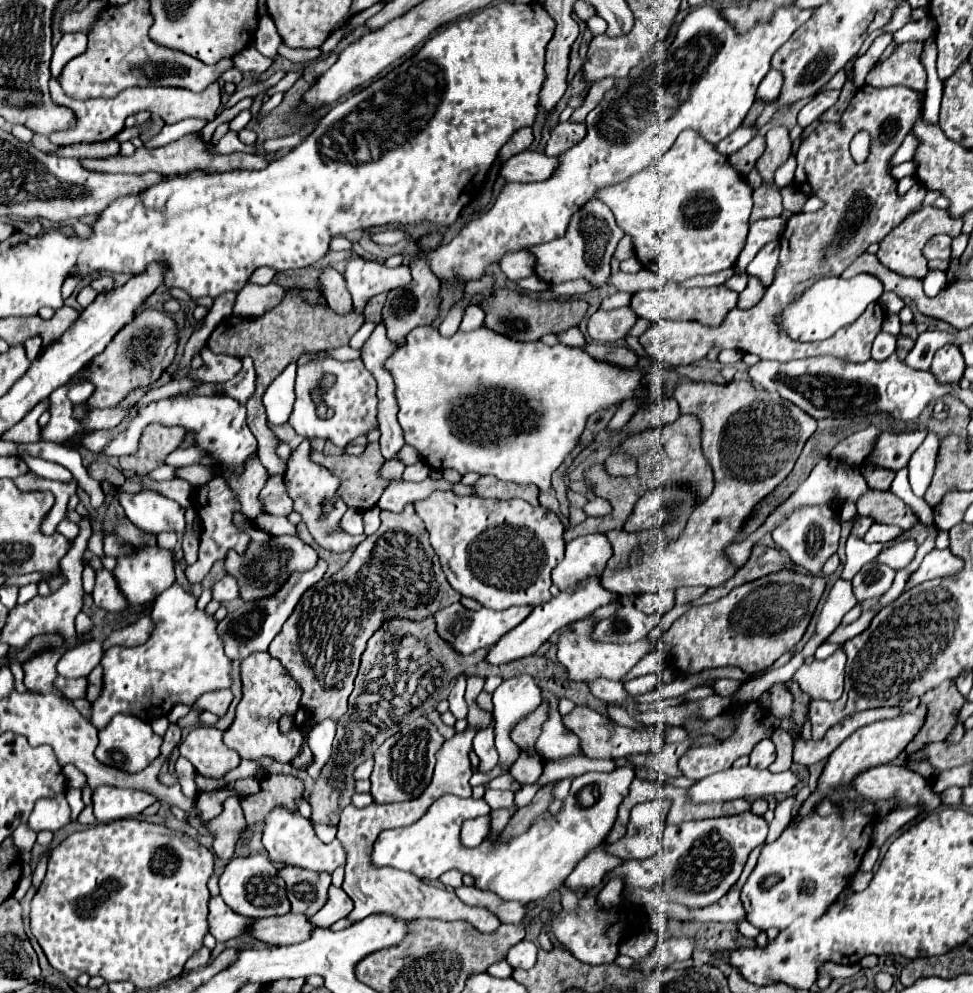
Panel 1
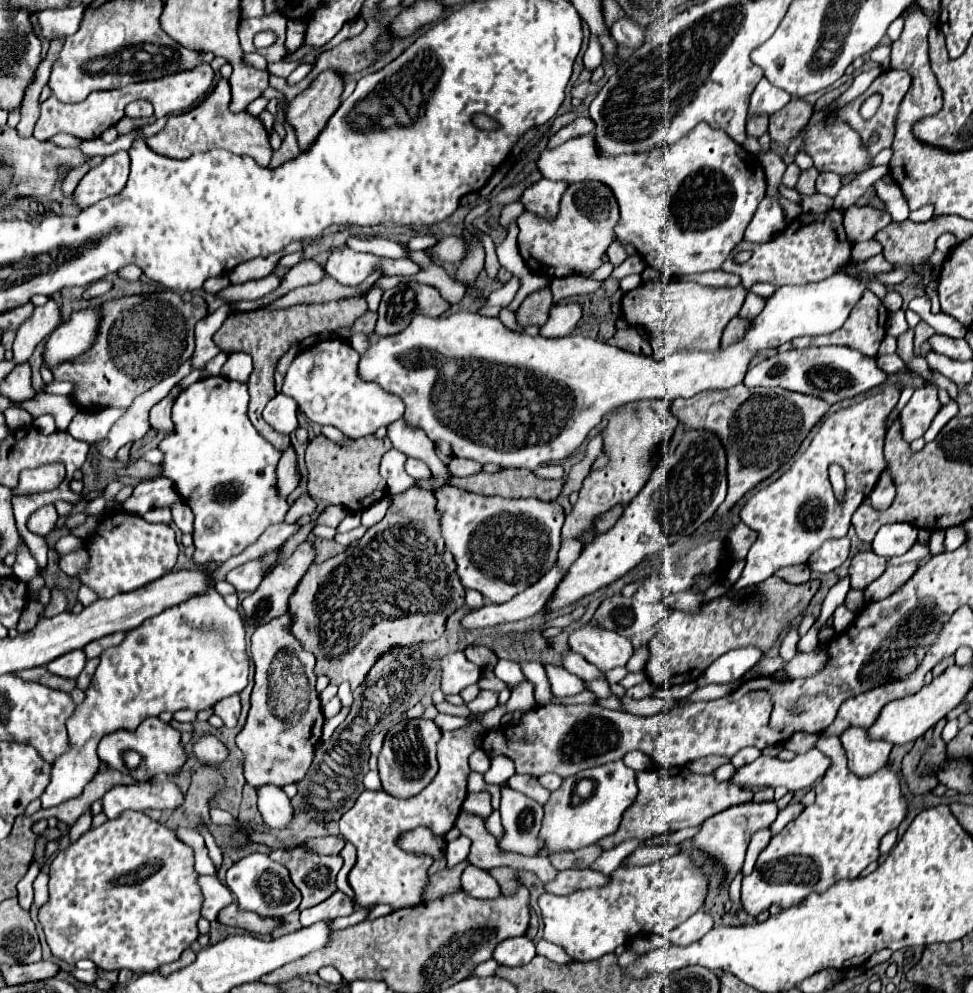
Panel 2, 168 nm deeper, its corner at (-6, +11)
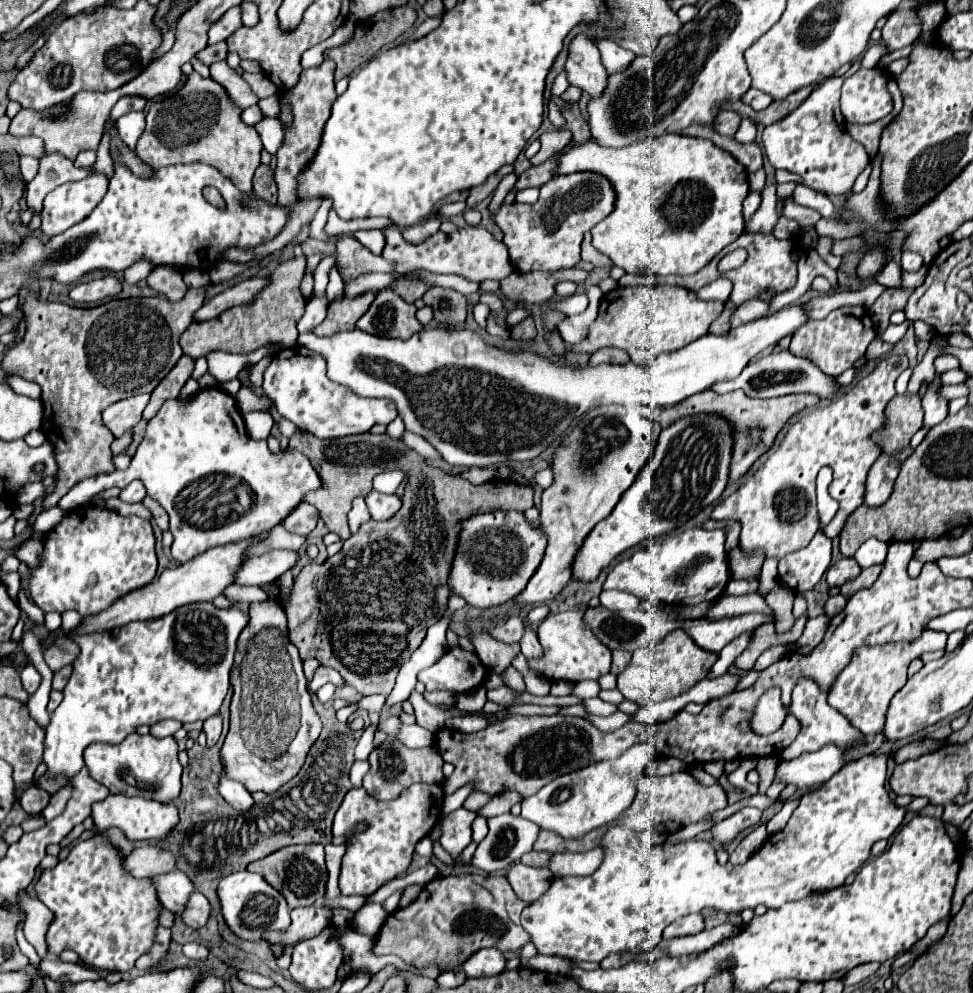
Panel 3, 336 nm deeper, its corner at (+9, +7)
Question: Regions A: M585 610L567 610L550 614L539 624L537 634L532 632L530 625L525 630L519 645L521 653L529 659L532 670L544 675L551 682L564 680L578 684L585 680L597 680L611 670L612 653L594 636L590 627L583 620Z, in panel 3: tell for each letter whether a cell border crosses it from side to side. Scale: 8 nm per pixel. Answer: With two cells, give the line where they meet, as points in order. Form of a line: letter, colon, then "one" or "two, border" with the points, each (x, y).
A: two, border (537, 634), (537, 639), (542, 647), (542, 656), (529, 660)

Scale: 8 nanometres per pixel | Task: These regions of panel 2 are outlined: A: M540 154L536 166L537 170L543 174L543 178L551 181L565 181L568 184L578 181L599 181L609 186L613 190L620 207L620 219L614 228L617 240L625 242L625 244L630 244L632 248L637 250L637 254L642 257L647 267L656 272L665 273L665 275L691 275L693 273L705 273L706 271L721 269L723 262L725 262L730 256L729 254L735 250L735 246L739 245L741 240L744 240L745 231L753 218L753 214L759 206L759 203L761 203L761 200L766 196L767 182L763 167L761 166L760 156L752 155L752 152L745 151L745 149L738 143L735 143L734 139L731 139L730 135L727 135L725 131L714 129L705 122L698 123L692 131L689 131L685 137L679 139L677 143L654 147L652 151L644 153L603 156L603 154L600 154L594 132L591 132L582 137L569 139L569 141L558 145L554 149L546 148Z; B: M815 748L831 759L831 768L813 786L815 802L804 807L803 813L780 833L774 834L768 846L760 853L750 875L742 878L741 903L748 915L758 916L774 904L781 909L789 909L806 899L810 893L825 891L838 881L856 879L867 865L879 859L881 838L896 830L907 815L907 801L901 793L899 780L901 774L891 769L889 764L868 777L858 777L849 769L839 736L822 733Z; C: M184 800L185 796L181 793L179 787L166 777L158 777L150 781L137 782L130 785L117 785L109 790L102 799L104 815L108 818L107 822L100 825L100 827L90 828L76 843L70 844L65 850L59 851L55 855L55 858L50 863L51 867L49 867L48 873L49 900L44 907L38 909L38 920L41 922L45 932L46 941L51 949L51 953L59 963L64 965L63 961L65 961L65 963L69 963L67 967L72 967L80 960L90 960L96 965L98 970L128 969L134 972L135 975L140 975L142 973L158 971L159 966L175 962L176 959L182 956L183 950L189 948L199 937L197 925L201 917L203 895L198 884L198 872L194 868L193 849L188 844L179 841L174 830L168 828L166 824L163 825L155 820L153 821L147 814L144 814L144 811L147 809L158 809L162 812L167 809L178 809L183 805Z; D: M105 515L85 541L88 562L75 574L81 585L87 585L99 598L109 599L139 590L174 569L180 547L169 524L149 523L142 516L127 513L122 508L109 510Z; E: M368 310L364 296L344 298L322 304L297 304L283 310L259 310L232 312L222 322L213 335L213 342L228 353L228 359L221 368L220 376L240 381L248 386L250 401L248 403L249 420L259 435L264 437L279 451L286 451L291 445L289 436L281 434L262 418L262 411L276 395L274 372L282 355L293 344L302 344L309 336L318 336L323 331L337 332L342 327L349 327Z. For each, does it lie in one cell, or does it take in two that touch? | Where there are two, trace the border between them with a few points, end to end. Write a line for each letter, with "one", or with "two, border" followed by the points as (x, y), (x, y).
A: one
B: one
C: two, border (143, 812), (127, 809), (117, 818), (108, 820)
D: one
E: two, border (228, 353), (230, 351), (241, 351), (246, 352), (250, 356), (252, 370), (246, 383)

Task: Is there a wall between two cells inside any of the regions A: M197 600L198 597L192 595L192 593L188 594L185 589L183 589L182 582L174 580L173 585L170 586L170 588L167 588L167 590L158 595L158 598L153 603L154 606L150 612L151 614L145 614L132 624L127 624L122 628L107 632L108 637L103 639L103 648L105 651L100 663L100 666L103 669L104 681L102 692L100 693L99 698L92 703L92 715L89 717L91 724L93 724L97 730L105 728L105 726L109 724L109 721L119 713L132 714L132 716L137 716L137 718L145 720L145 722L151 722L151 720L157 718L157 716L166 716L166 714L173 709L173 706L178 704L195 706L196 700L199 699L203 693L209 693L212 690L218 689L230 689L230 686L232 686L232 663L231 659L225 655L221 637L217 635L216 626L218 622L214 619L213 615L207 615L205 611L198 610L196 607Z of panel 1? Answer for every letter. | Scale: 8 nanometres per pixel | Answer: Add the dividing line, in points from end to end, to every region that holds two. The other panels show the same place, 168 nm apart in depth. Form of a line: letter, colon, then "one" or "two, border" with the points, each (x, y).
A: two, border (150, 614), (153, 628), (143, 643), (132, 646), (116, 644), (105, 650)

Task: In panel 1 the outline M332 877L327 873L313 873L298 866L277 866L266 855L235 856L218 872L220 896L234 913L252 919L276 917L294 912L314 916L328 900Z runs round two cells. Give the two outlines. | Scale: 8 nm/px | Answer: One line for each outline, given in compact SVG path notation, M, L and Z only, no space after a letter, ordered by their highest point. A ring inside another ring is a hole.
M266 855L235 856L218 872L220 896L234 913L252 919L264 919L289 913L286 885L278 874L279 866Z
M279 866L278 874L286 885L290 912L314 916L328 900L328 888L332 885L331 875L313 873L298 866Z

